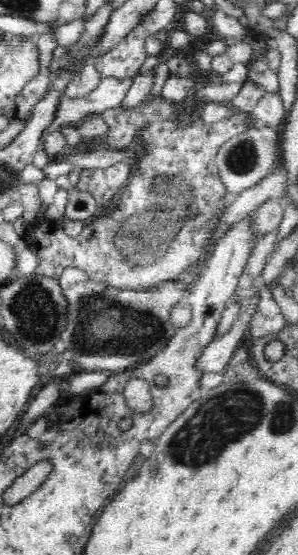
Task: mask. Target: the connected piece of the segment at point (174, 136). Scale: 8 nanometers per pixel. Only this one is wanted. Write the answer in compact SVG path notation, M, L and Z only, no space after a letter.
M161 94L152 99L144 98L132 109L120 103L102 113L109 129L104 137L96 140L97 143L112 150L134 151L136 159L131 166L118 162L106 169L82 170L75 189L92 193L98 205L110 202L122 189L118 207L112 209L111 213L104 213L104 216L92 216L92 221L88 221L88 225L84 224L82 231L74 238L66 236L62 227L54 227L52 221L44 216L29 222L25 241L38 259L35 275L57 280L67 268L77 268L94 281L118 289L143 292L157 290L162 283L176 281L197 265L202 254L206 225L218 213L220 205L229 198L217 165L217 151L226 141L248 130L249 126L244 116L236 115L211 125L202 118L203 105L186 104L187 100L170 103Z

